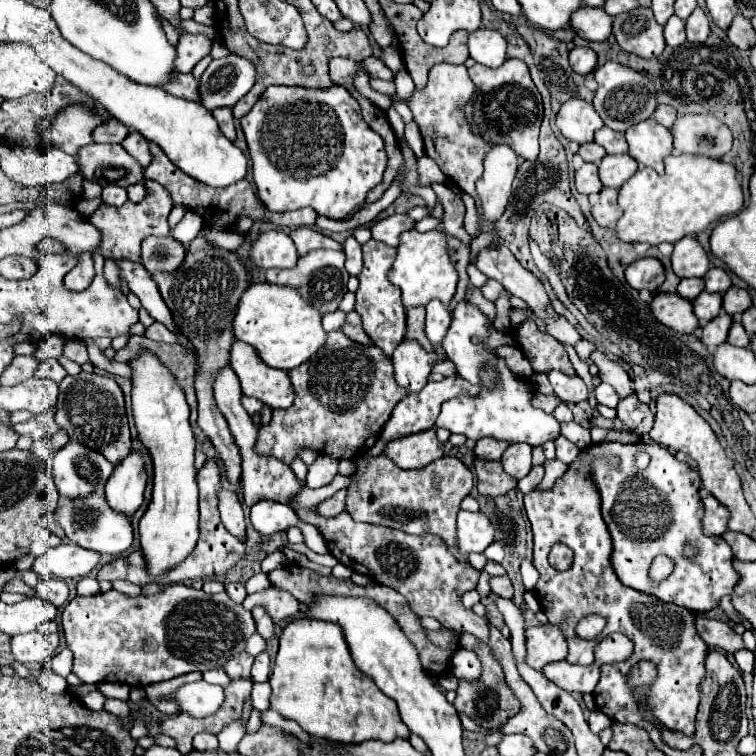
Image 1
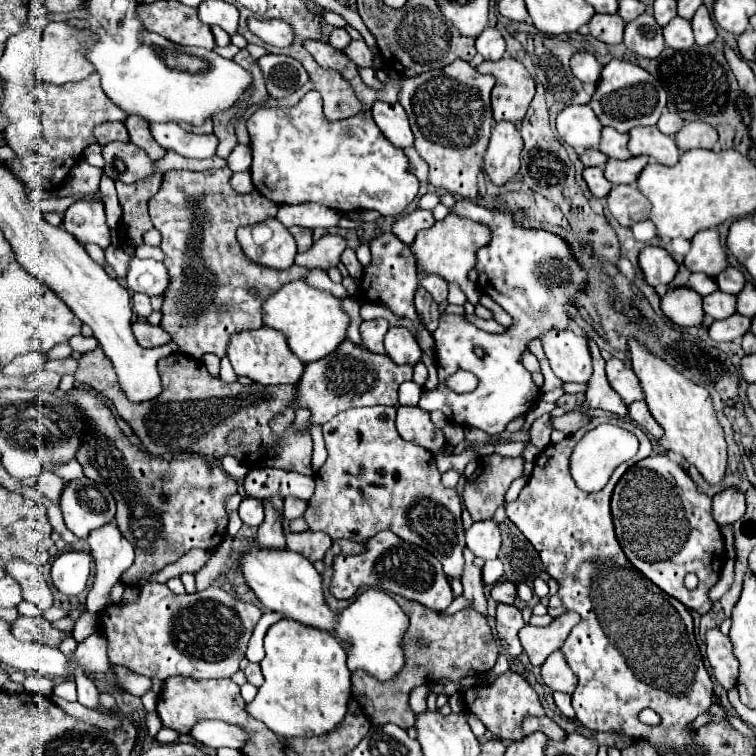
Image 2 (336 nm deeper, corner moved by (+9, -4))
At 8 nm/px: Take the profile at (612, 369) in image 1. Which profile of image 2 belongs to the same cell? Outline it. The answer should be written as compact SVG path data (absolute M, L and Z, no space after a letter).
M611 357L607 361L607 379L609 379L611 387L623 397L625 403L643 399L643 389L641 389L641 383L639 383L635 371L631 367L627 367L621 359Z

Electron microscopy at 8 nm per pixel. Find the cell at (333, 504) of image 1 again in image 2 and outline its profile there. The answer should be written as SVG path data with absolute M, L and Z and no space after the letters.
M305 531L305 533L289 533L287 535L287 549L297 551L303 557L307 557L311 563L321 561L325 551L331 547L331 537L315 531Z

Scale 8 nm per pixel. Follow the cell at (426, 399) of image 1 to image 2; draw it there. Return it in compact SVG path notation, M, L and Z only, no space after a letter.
M415 381L401 383L401 387L399 387L399 403L401 405L417 405L421 393L423 393L423 387L417 385Z

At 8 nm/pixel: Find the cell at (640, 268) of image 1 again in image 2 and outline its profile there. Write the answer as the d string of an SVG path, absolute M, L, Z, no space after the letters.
M645 247L639 255L639 265L643 269L645 281L651 287L657 287L659 283L671 283L679 269L675 259L661 247Z

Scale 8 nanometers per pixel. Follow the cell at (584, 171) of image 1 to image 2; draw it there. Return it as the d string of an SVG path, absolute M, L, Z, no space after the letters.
M587 167L587 169L583 171L583 179L587 181L589 191L591 191L595 197L605 197L605 195L611 191L611 187L613 187L613 183L605 179L603 169L599 169L599 167Z

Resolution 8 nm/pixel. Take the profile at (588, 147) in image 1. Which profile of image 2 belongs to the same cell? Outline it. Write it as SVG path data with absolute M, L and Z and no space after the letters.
M587 149L583 155L581 155L581 161L585 167L605 167L607 163L607 155L603 155L599 149Z

